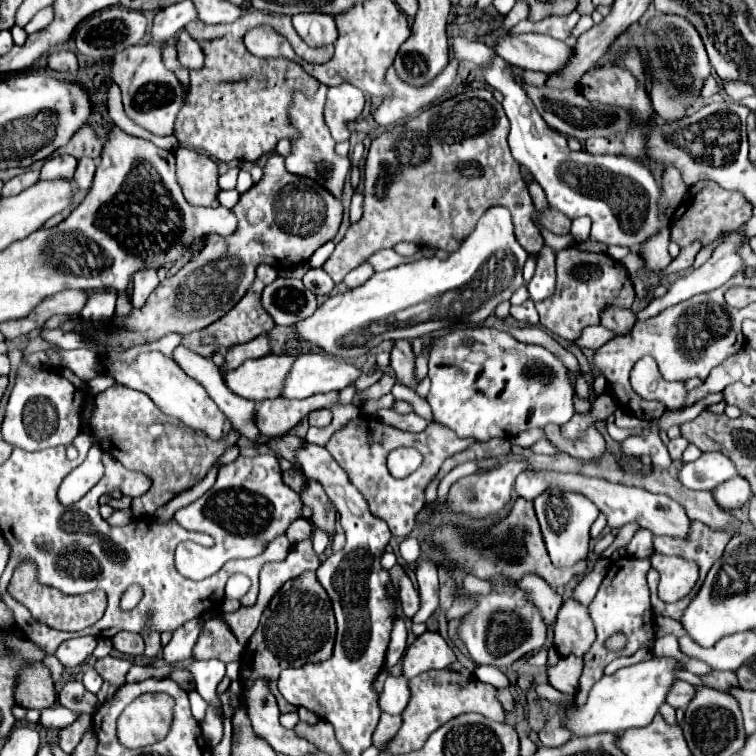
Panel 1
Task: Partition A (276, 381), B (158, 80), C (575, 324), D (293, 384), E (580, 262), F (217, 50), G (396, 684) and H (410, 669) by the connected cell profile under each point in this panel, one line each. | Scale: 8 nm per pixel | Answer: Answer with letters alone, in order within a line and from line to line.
A
B
C E
D
F
G
H

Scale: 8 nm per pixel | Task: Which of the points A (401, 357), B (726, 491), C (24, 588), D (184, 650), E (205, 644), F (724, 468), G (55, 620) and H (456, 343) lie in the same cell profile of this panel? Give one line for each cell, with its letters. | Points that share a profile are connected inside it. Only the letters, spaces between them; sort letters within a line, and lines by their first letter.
A
B
C G
D
E
F
H

